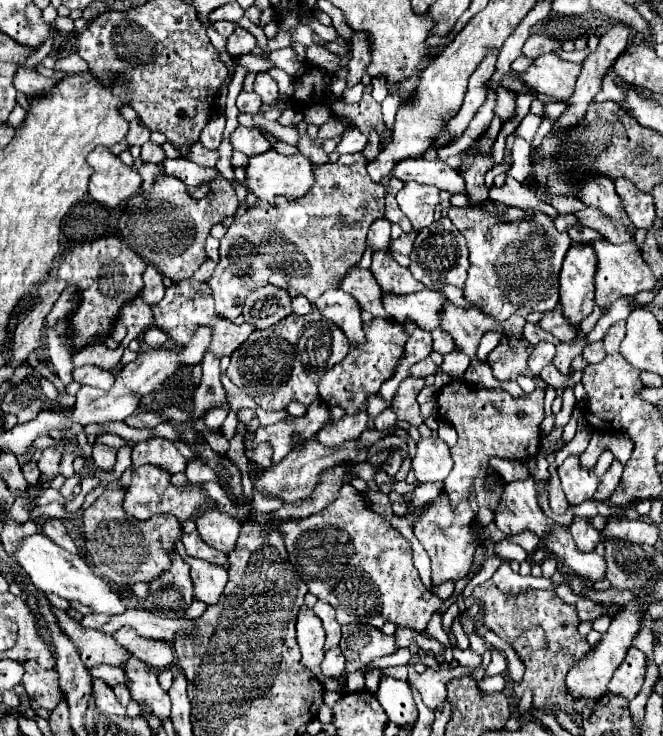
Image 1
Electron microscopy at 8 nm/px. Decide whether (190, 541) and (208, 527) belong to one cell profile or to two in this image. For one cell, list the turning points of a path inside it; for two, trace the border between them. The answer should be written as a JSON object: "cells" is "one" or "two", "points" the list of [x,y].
{"cells":"two","points":[[197,530],[206,544],[220,552],[225,552],[227,555]]}

